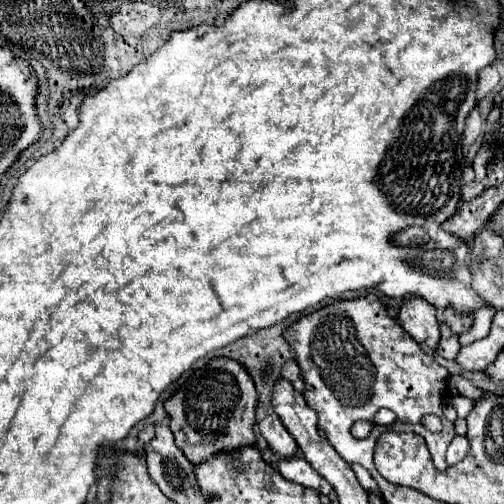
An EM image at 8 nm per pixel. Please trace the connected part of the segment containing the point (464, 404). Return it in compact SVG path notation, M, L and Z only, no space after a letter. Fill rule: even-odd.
M454 396L452 398L452 406L456 408L458 418L466 418L472 412L474 404L476 404L476 400L470 400L470 398L464 398L464 396Z

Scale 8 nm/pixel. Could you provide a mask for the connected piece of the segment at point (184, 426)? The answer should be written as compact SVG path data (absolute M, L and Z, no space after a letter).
M212 358L204 368L196 368L190 378L164 402L170 414L170 428L176 446L192 464L200 464L218 452L232 452L244 444L254 444L258 394L244 364L232 358Z

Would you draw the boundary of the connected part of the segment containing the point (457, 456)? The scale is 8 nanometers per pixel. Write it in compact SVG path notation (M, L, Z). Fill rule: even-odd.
M454 436L454 440L448 446L448 452L446 452L448 466L458 464L466 454L468 454L468 440L466 440L466 436Z

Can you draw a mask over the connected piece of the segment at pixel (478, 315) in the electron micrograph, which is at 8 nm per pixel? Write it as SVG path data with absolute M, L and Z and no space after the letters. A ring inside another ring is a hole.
M489 305L478 310L474 315L474 322L471 329L459 336L460 345L466 346L476 340L486 337L490 332L495 314L496 309Z

